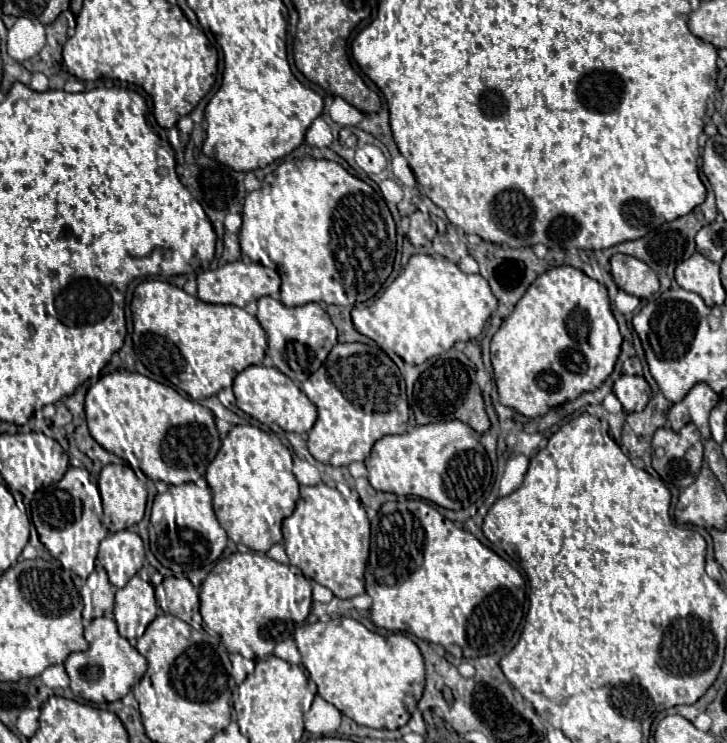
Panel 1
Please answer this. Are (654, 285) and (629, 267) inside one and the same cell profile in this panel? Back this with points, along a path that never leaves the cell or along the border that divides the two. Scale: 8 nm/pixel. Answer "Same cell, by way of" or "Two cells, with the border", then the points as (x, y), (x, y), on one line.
Same cell, by way of (633, 283)

